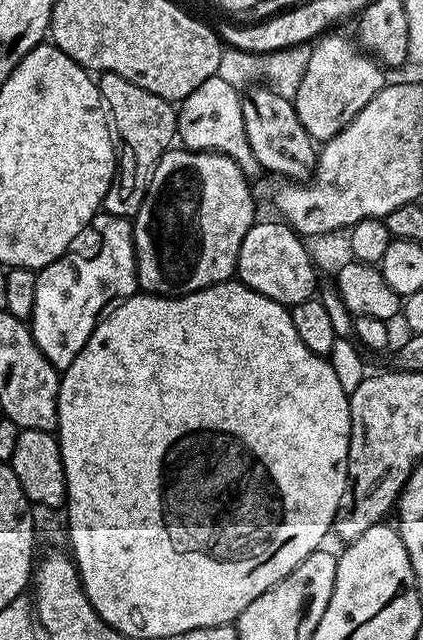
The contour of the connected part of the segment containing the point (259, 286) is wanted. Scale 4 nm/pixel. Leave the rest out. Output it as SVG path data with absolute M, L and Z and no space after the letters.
M259 220L244 235L244 243L240 243L238 256L237 280L242 284L260 291L260 295L268 295L268 299L291 306L304 303L315 296L319 274L307 249L307 242L295 233L289 225L281 220Z

